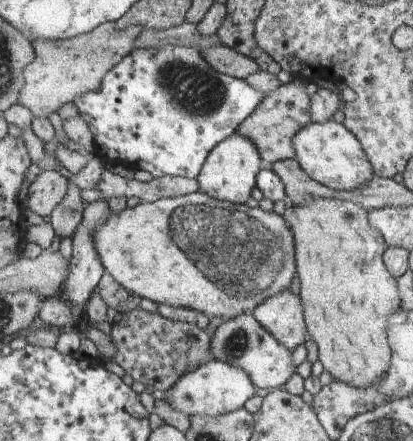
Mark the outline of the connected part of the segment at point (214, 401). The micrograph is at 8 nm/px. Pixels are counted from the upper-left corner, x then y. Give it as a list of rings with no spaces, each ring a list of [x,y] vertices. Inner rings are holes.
[[[214,358],[207,364],[185,373],[166,391],[166,398],[171,406],[188,417],[193,418],[197,415],[218,417],[243,408],[247,404],[247,400],[256,395],[256,390],[257,387],[247,372],[228,362],[217,361]]]

